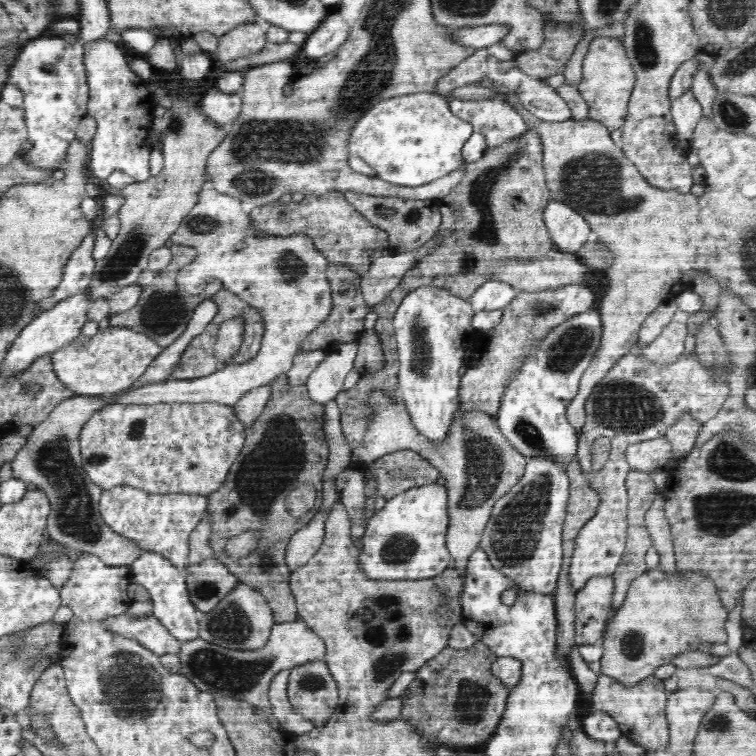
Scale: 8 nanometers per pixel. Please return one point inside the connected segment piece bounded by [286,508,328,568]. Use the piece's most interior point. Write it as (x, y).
(304, 544)

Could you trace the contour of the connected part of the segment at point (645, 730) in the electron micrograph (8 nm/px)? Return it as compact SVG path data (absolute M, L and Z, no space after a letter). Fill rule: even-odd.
M601 675L591 692L594 711L606 712L617 721L622 734L632 743L642 746L646 751L663 748L669 740L669 724L666 718L666 706L669 693L663 680L655 675L648 676L634 686L626 686L614 678Z

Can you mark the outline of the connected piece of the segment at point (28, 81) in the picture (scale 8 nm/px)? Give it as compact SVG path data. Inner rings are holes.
M62 36L34 37L22 48L20 56L14 58L7 73L8 82L23 92L27 140L32 143L32 148L22 153L36 169L60 169L70 142L75 139L76 128L87 115L89 86L83 46L82 40L68 43Z

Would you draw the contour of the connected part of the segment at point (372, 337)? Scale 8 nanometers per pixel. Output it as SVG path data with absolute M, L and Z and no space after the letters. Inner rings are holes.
M368 323L367 327L361 332L358 343L358 352L354 361L354 368L358 370L360 378L372 376L380 372L385 366L384 347L382 347L378 332Z

